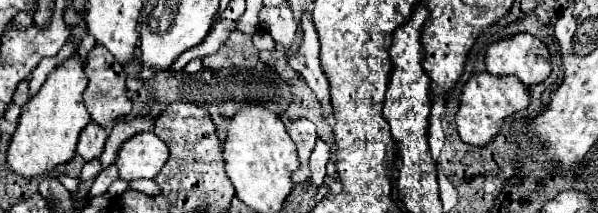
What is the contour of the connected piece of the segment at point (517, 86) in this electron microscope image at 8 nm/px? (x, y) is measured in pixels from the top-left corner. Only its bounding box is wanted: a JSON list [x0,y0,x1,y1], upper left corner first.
[456,72,530,146]

